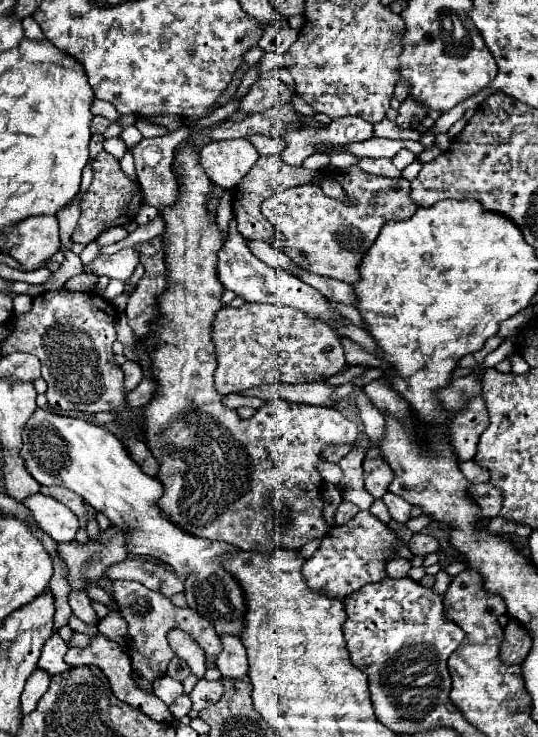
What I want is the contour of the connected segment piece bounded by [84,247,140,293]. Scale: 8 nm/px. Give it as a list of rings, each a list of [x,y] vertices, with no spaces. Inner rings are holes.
[[[128,247],[122,249],[114,255],[100,255],[96,257],[90,265],[84,265],[84,273],[96,273],[98,277],[110,277],[110,279],[122,279],[124,281],[124,293],[132,293],[132,289],[128,287],[128,281],[132,277],[132,271],[136,269],[136,265],[140,263],[138,253]]]

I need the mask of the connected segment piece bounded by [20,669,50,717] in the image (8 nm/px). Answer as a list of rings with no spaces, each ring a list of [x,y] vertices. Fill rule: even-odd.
[[[36,669],[30,675],[30,679],[26,681],[26,687],[22,691],[22,699],[20,699],[20,703],[22,703],[22,717],[36,709],[40,697],[48,689],[48,683],[50,683],[50,675],[46,671],[42,671],[42,669]]]

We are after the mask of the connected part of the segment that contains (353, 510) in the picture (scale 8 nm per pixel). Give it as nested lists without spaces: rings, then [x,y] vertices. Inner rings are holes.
[[[343,500],[340,504],[340,507],[338,507],[338,511],[336,511],[336,521],[338,521],[338,525],[342,525],[342,523],[348,523],[356,513],[358,513],[360,509],[356,507],[356,505],[352,505],[352,503]]]

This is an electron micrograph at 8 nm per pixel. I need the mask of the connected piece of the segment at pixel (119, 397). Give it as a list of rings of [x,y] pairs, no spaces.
[[[46,291],[32,299],[32,309],[24,315],[12,317],[10,337],[2,345],[2,353],[8,355],[12,351],[34,353],[41,361],[41,377],[48,383],[48,403],[54,411],[84,411],[84,413],[100,413],[118,409],[118,417],[126,417],[128,407],[124,405],[126,391],[122,387],[124,373],[114,363],[112,343],[116,341],[116,307],[108,303],[98,293],[70,293],[70,291]]]

